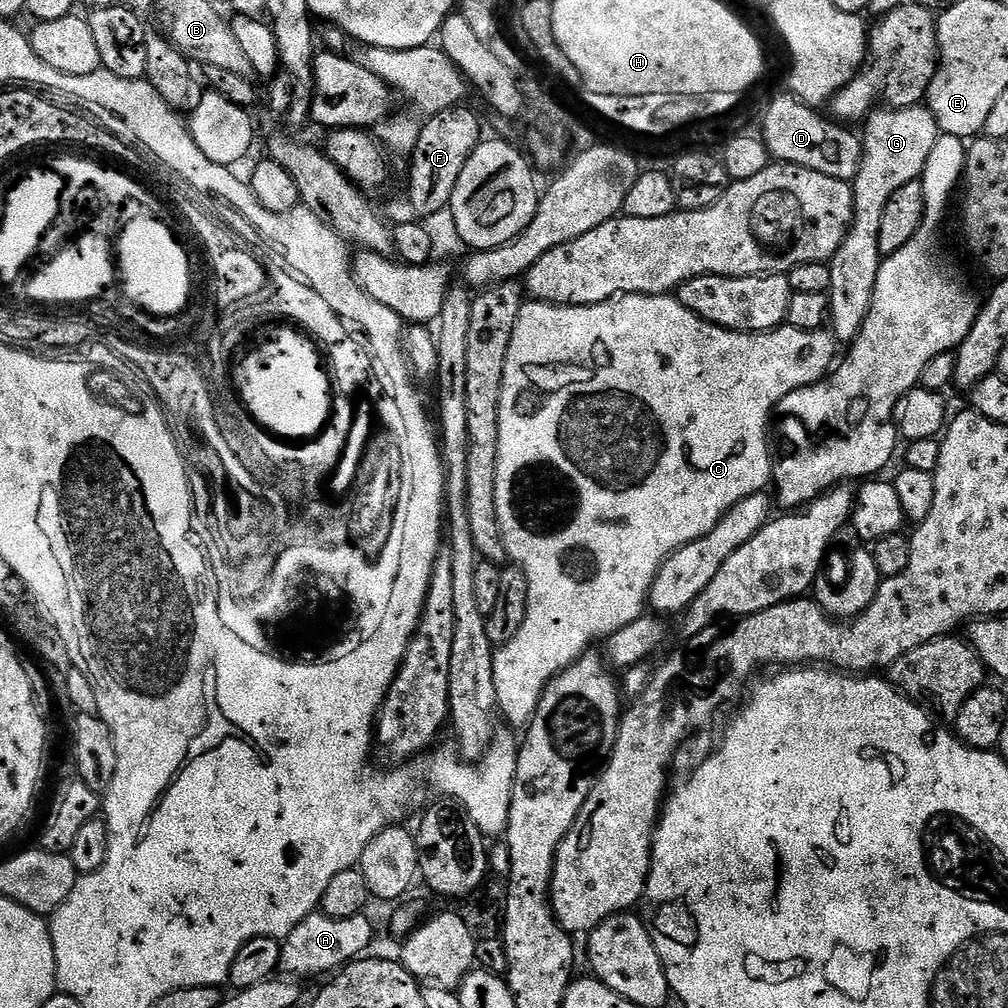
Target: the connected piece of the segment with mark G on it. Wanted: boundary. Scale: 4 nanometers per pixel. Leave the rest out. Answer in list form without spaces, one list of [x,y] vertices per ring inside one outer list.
[[[880,106],[868,113],[862,127],[864,127],[864,132],[862,131],[864,157],[860,160],[856,177],[850,181],[854,202],[852,224],[848,228],[842,246],[832,255],[830,286],[827,290],[830,331],[844,346],[851,345],[852,341],[858,338],[862,330],[862,322],[866,322],[866,314],[870,314],[870,302],[874,298],[874,286],[878,282],[878,270],[882,259],[878,250],[878,233],[886,211],[886,202],[890,202],[894,190],[902,190],[902,186],[919,180],[920,175],[924,173],[926,158],[930,158],[930,150],[934,150],[934,142],[942,135],[940,127],[936,125],[936,119],[932,116],[932,111],[926,106],[915,108]]]

